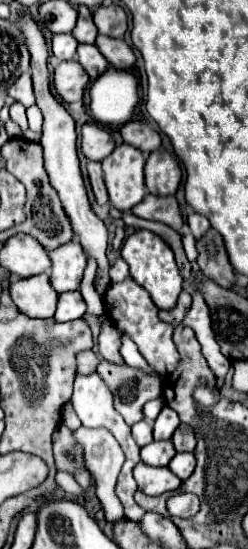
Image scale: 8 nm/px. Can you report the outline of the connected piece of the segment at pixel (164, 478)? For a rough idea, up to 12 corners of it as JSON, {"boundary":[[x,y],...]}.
{"boundary":[[134,467],[140,491],[154,497],[182,481],[168,467]]}

